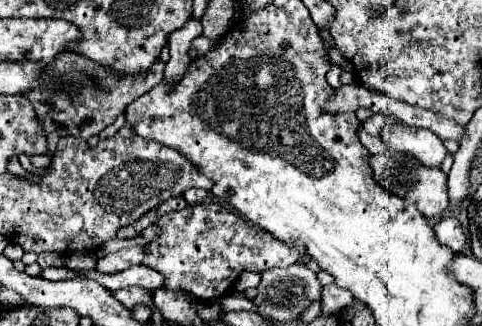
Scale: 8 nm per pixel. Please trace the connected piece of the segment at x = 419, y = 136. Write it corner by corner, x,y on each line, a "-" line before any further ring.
392,123
388,125
388,129
382,129
380,137
386,145
414,155
426,167
440,167
440,163
448,155
442,141
428,129
414,129
402,123

